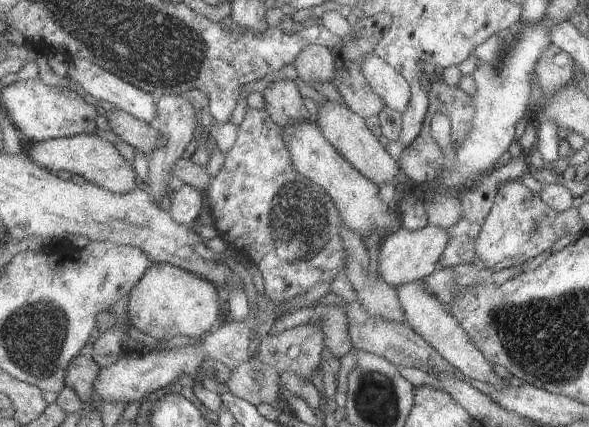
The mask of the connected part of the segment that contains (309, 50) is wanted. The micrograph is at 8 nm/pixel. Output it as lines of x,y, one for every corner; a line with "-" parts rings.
307,45
299,51
292,63
297,77
309,87
313,87
313,80
333,83
333,57
327,47
321,45

